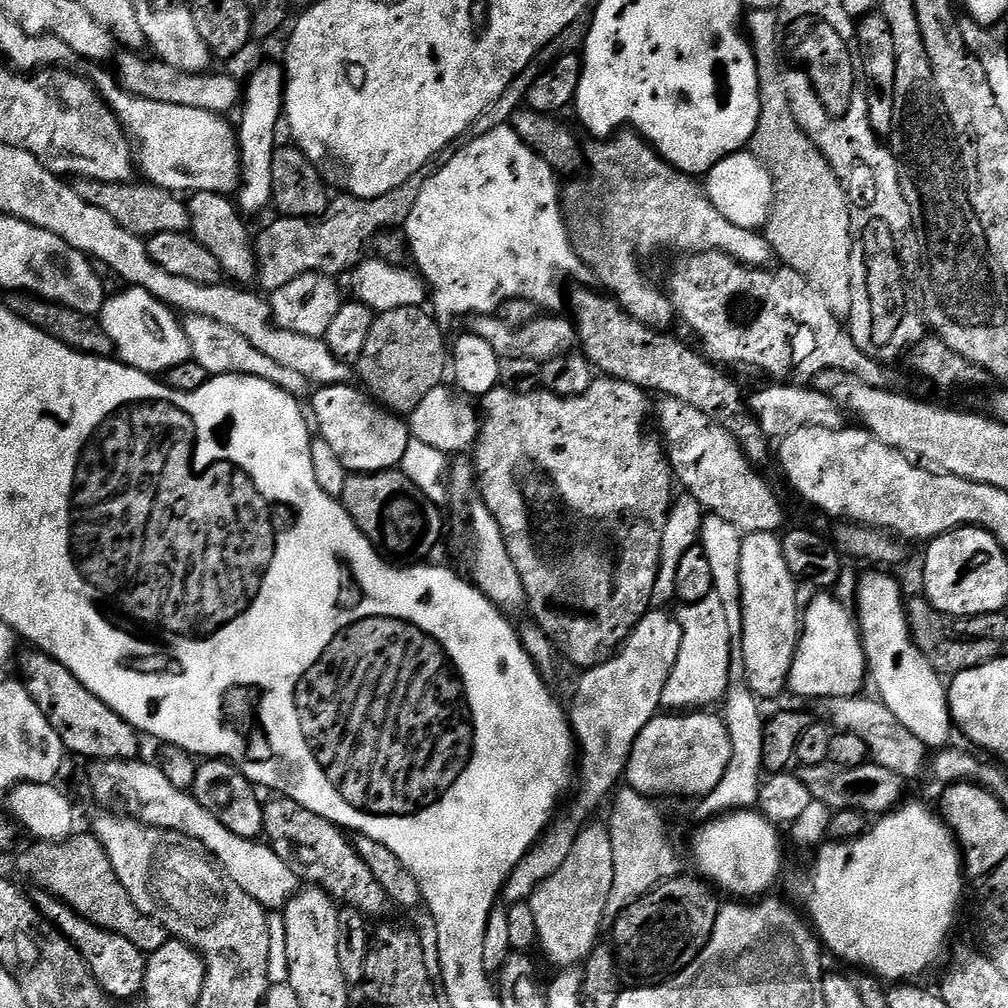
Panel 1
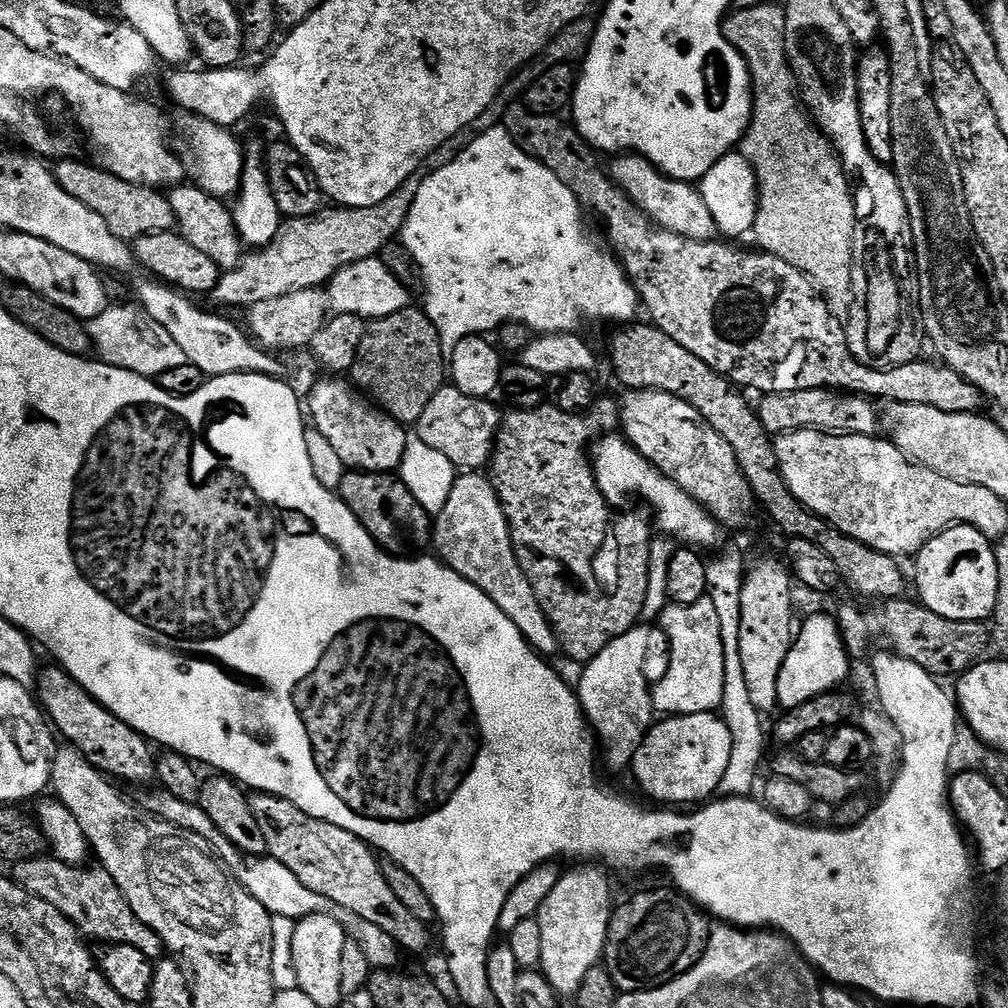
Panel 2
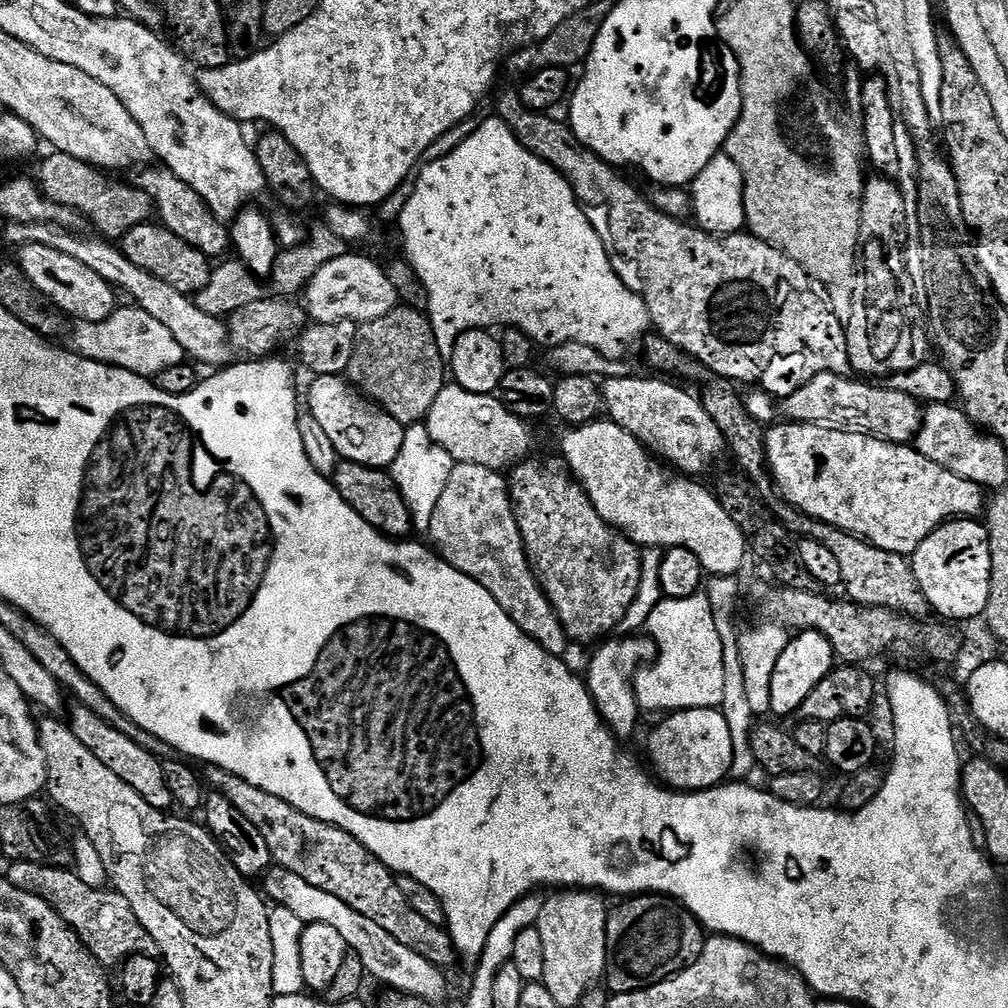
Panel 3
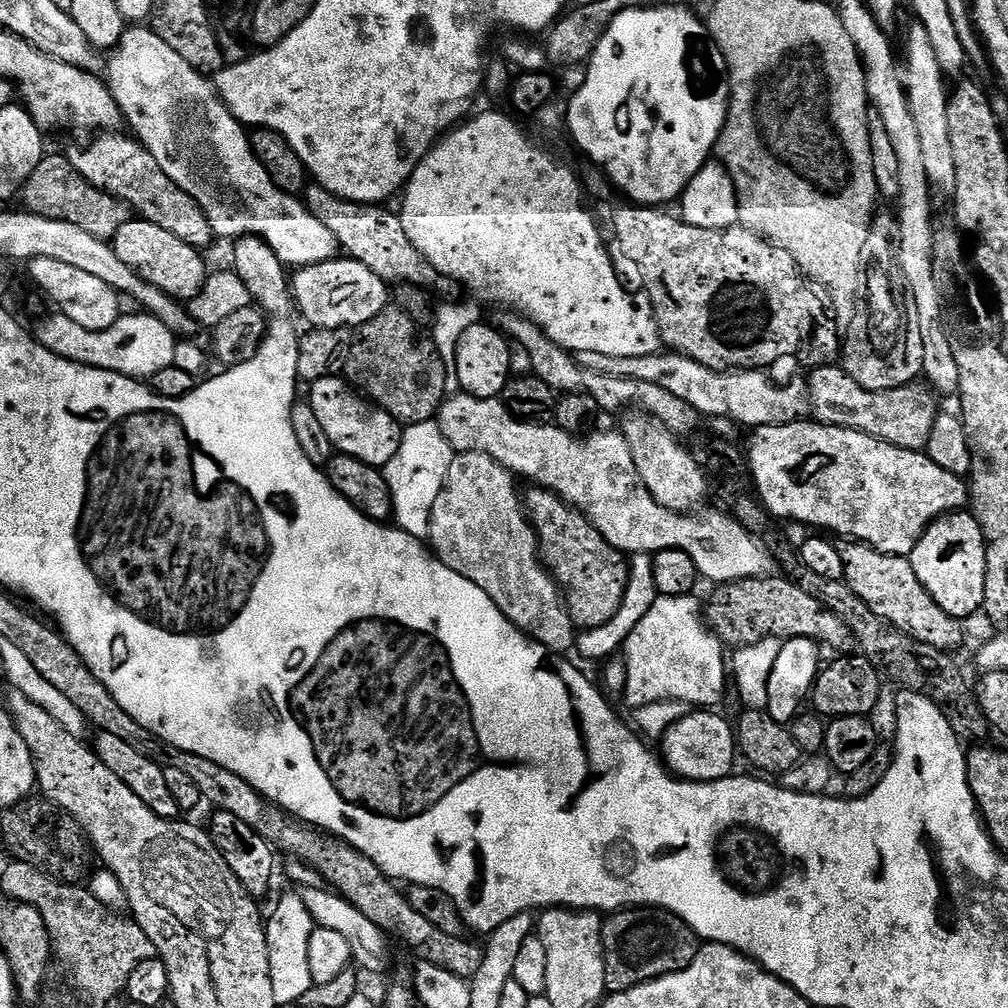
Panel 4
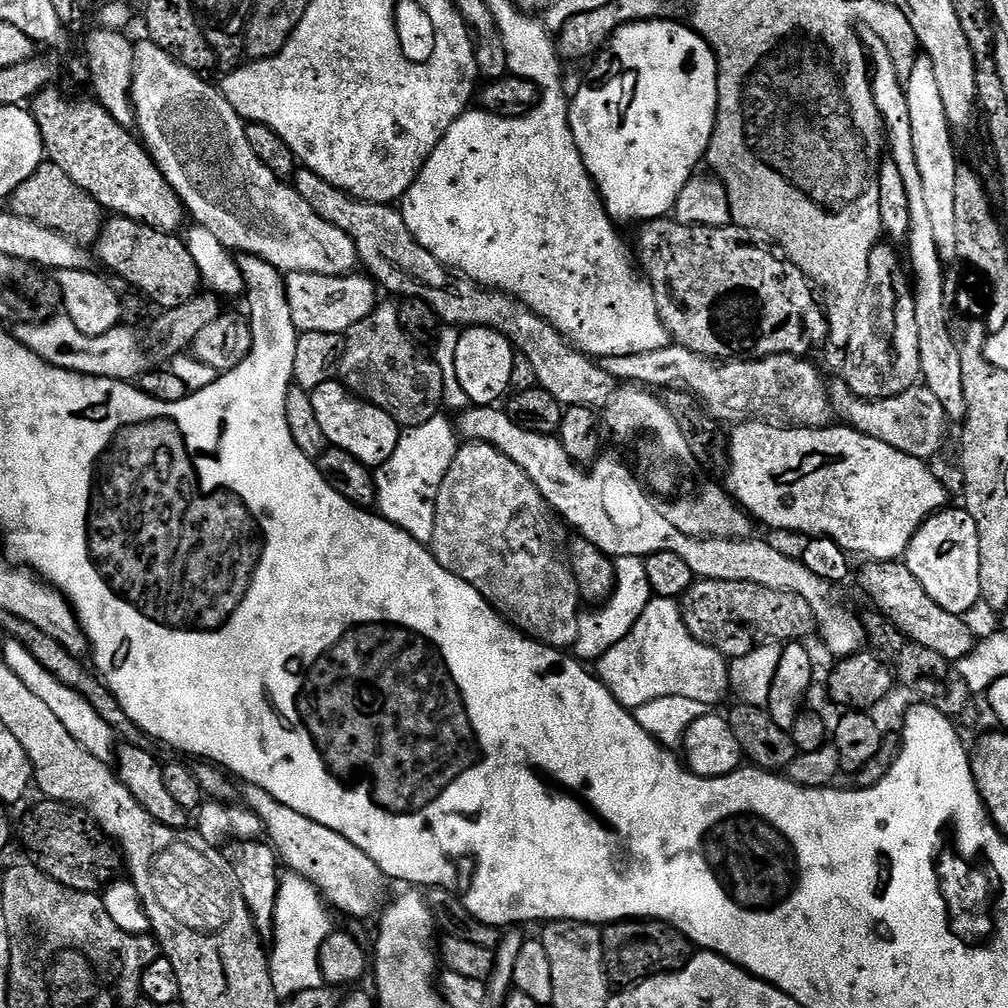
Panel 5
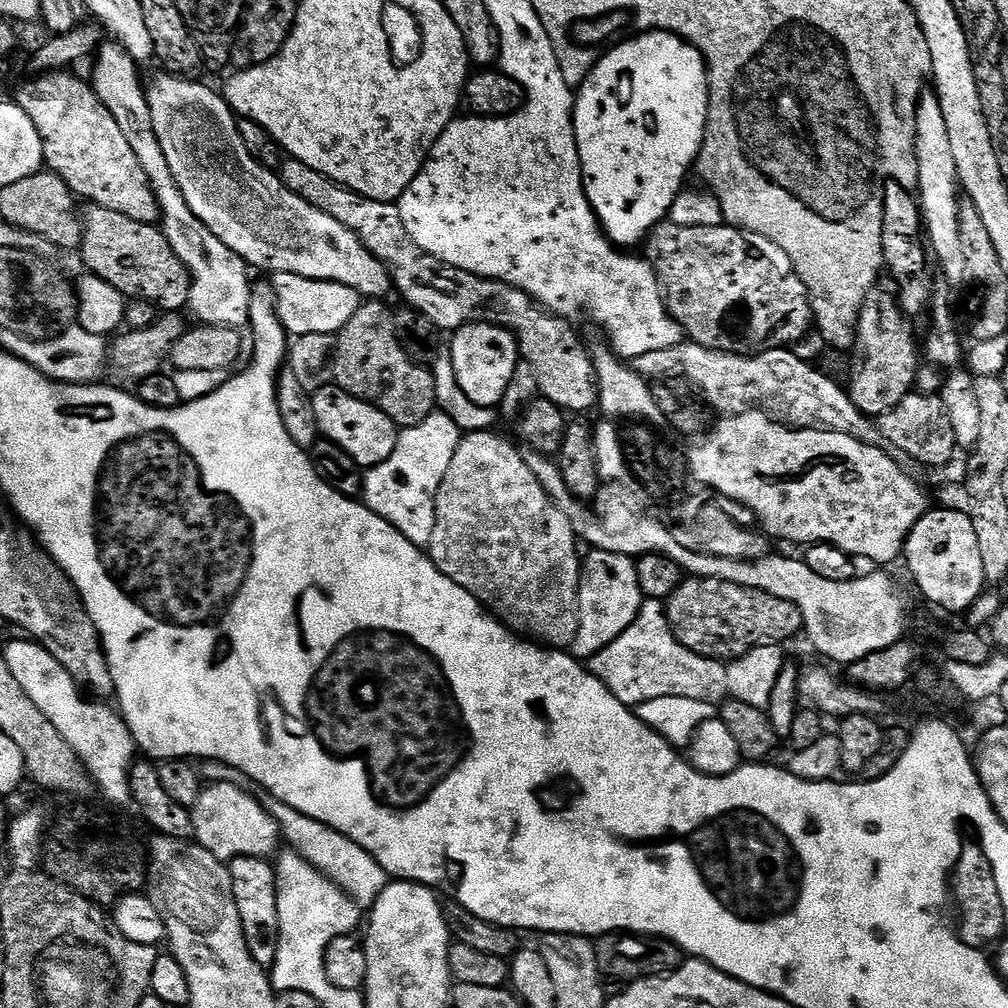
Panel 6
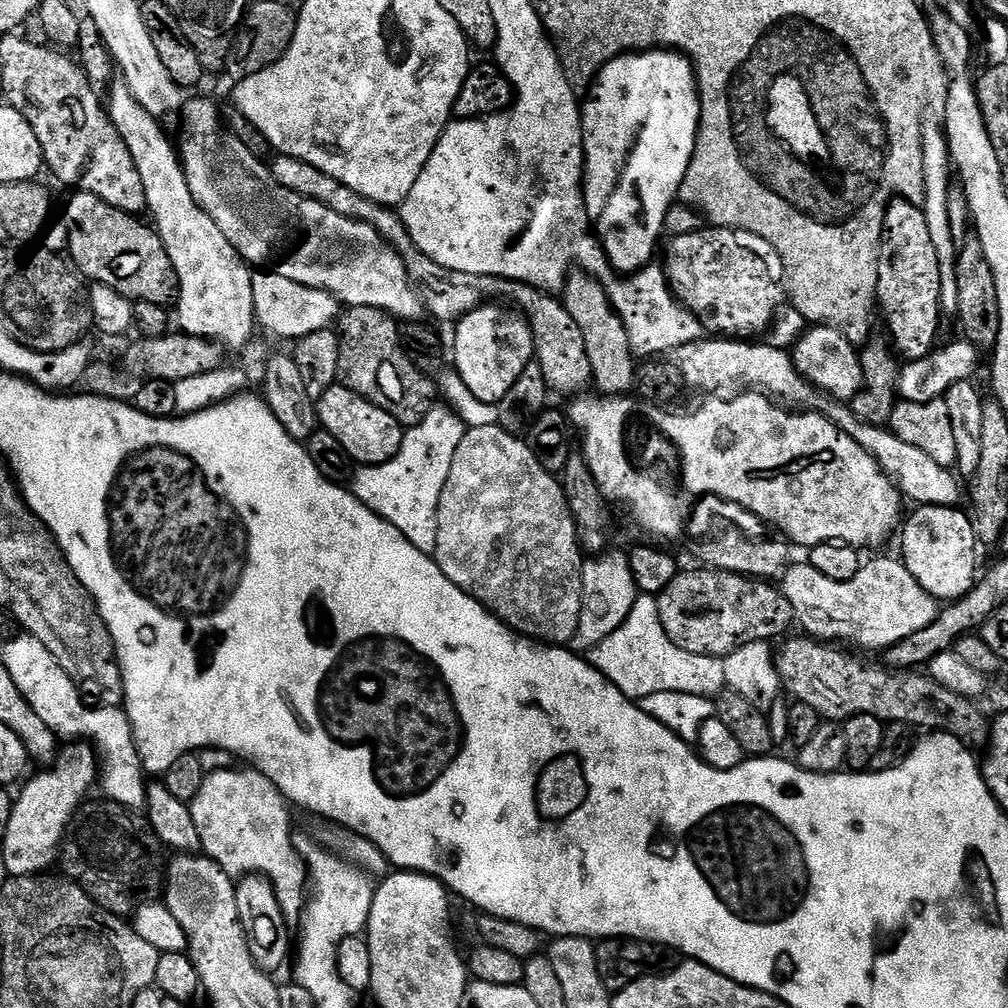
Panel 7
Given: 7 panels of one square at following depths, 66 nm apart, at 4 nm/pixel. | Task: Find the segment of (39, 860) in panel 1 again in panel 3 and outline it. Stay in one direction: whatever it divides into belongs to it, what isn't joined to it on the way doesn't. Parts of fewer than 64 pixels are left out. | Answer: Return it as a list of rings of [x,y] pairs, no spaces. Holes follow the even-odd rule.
[[[17,860],[7,866],[9,868],[6,869],[6,875],[9,882],[18,886],[18,890],[41,896],[71,926],[84,947],[92,952],[92,957],[100,965],[120,966],[131,956],[160,956],[155,935],[147,927],[144,929],[140,925],[133,901],[127,900],[121,892],[86,886],[86,882],[82,882],[82,878],[78,878],[75,871],[68,869],[67,872],[67,867],[64,866],[35,864],[25,860]]]

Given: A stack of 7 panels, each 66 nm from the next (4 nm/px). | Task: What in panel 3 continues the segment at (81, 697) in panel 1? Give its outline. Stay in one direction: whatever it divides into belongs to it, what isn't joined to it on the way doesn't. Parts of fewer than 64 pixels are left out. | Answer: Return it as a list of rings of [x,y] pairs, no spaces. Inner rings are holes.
[[[76,704],[73,709],[73,712],[66,716],[66,723],[71,728],[74,738],[78,738],[78,742],[82,742],[82,746],[86,746],[86,750],[90,750],[90,754],[94,754],[98,762],[102,762],[102,766],[107,766],[111,772],[118,774],[118,778],[122,778],[126,786],[130,786],[146,802],[150,802],[150,806],[161,810],[171,809],[172,795],[166,787],[161,757],[150,754],[150,750],[142,750],[142,746],[138,746],[134,738],[126,738],[122,730],[114,730],[114,726],[98,718],[94,710],[81,704]]]

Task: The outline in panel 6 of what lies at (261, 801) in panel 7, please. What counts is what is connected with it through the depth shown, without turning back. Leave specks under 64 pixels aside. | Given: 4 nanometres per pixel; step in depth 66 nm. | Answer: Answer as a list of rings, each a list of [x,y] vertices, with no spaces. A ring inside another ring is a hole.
[[[209,783],[192,808],[195,843],[210,850],[214,858],[225,862],[234,861],[239,856],[271,857],[281,847],[281,830],[274,817],[252,794],[249,789],[240,789],[238,786]]]

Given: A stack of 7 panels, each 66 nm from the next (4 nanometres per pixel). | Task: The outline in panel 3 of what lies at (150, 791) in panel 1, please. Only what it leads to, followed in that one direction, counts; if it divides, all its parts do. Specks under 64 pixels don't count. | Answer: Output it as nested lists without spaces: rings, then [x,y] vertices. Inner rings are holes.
[[[279,866],[273,867],[263,877],[262,892],[273,905],[285,908],[298,914],[304,924],[325,924],[334,926],[338,934],[342,934],[342,942],[346,942],[349,953],[355,954],[362,962],[365,973],[376,980],[381,980],[385,989],[404,992],[410,996],[422,997],[434,1006],[444,1001],[448,992],[445,971],[432,963],[412,948],[403,946],[382,926],[370,922],[370,918],[362,918],[358,910],[350,910],[342,898],[334,898],[334,894],[326,894],[326,890],[318,890],[318,886],[310,886],[306,878],[298,878],[290,870]]]

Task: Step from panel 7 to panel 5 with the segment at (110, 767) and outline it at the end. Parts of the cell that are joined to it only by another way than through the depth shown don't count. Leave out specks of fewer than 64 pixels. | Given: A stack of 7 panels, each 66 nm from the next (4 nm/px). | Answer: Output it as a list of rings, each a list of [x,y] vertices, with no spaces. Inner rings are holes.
[[[11,638],[5,639],[5,641],[2,658],[6,662],[6,666],[10,666],[10,670],[14,670],[14,674],[18,674],[18,678],[22,678],[22,683],[41,702],[46,702],[46,707],[55,714],[58,722],[62,722],[62,726],[66,726],[66,730],[70,730],[72,737],[87,752],[94,754],[94,758],[99,760],[111,761],[118,747],[118,737],[112,727],[97,714],[94,706],[90,706],[90,702],[86,702],[86,698],[82,698],[82,694],[70,690],[70,686],[58,682],[58,678],[54,678],[54,674],[50,674],[50,670],[46,670],[46,666],[42,666],[42,662],[38,662],[38,658],[34,658],[34,654],[30,654],[30,650],[26,650],[26,646],[22,646],[17,640]]]

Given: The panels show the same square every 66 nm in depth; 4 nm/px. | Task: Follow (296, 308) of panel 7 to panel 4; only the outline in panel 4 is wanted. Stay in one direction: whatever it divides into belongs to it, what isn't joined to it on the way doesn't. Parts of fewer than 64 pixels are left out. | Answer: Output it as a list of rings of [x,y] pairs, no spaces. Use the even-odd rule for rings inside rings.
[[[340,256],[335,260],[327,260],[326,263],[305,265],[295,272],[290,282],[293,301],[299,315],[301,312],[309,327],[357,328],[389,307],[388,282],[349,256]]]

